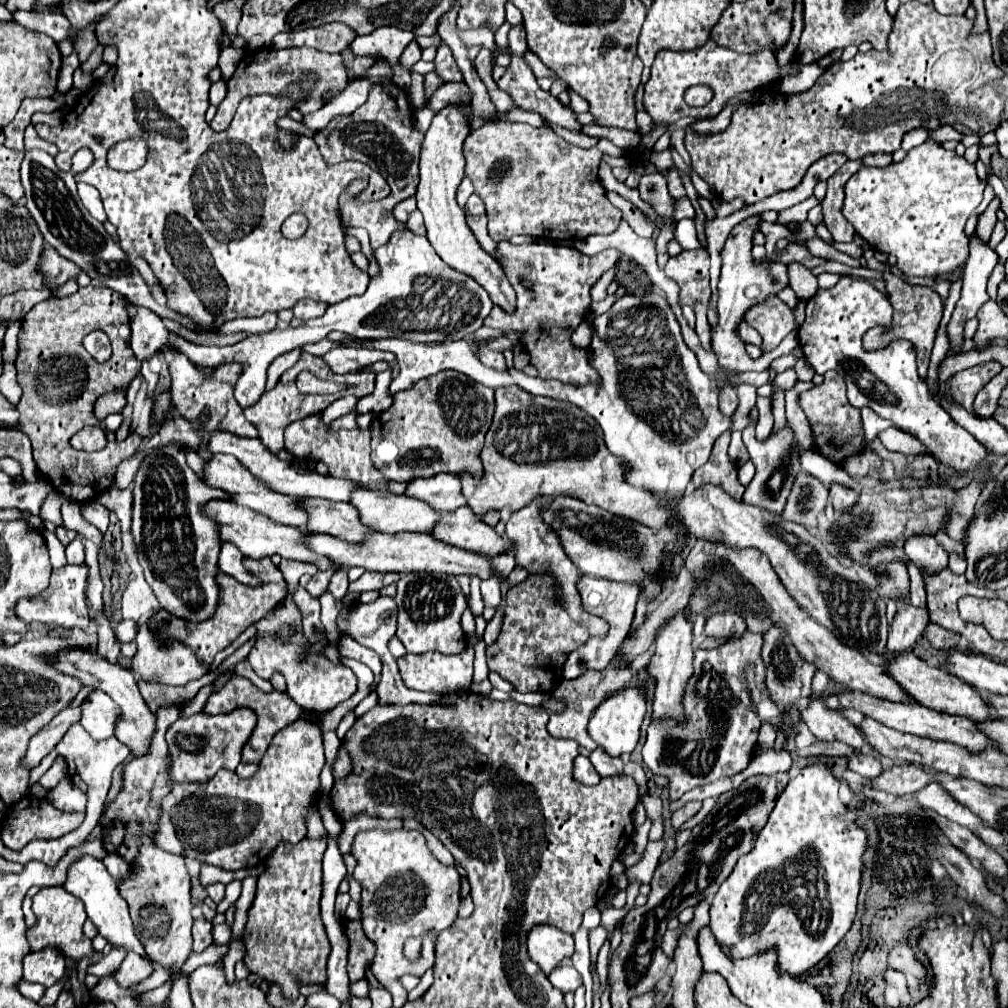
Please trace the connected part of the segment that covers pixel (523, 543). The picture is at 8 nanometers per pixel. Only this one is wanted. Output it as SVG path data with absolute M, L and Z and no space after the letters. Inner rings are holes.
M530 503L518 511L512 513L512 517L506 523L506 535L508 539L516 541L516 561L526 567L530 573L532 571L540 571L540 567L552 567L552 571L556 571L556 577L560 579L560 597L564 603L564 609L568 611L568 615L572 615L572 619L576 619L578 623L584 623L590 631L590 635L604 635L604 631L608 631L608 625L602 619L594 619L592 615L588 615L580 603L578 597L578 589L576 589L576 581L578 581L578 567L568 559L558 533L548 527L542 521L542 507L540 503Z

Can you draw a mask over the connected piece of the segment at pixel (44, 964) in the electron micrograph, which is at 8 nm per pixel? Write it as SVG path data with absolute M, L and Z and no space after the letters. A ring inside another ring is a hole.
M56 947L32 951L24 957L23 979L40 985L54 985L64 977L64 955Z

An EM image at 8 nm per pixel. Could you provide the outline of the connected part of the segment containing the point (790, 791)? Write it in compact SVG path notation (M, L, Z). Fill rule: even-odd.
M824 763L804 767L794 779L790 779L788 787L778 797L766 827L758 833L754 849L736 863L732 877L728 877L714 895L710 907L710 927L716 939L720 939L720 943L732 951L732 955L748 957L752 951L776 947L780 955L780 969L798 977L822 961L848 933L856 917L866 833L854 823L838 819L838 815L846 811L838 797L838 789L840 783Z

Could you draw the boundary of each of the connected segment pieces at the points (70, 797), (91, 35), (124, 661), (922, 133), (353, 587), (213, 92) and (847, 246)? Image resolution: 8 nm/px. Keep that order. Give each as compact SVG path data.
M64 777L60 783L48 793L48 801L60 809L60 811L84 811L86 805L86 795L72 785L72 779Z
M87 30L80 33L78 39L74 42L73 47L78 51L81 63L84 63L84 61L89 58L97 44L98 40L94 32Z
M135 642L123 643L121 645L118 663L120 665L126 666L129 663L130 659L135 655L135 653L136 653Z
M924 127L912 129L912 131L908 131L908 135L904 135L904 139L902 139L902 149L904 149L904 151L910 151L910 149L922 145L926 139L928 139L928 129L924 129Z
M364 573L358 581L350 583L350 589L348 591L366 591L366 589L374 589L374 591L380 591L382 587L390 585L390 583L396 583L400 577L396 573L386 573L386 575L380 575L380 573Z
M224 81L212 83L212 87L210 87L210 103L212 105L220 105L224 95L226 95L226 83Z
M855 235L853 242L837 243L833 241L832 246L841 252L847 253L851 257L860 260L862 257L862 247L864 244L865 241L859 235Z

